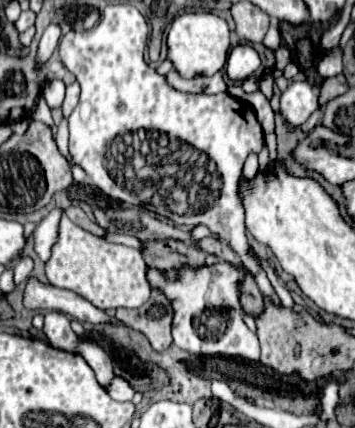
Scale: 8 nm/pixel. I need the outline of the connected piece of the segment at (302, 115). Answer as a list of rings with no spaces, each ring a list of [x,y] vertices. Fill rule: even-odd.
[[[294,81],[282,93],[280,107],[282,107],[284,119],[290,125],[300,127],[320,107],[320,103],[318,103],[318,95],[314,93],[308,81]]]

